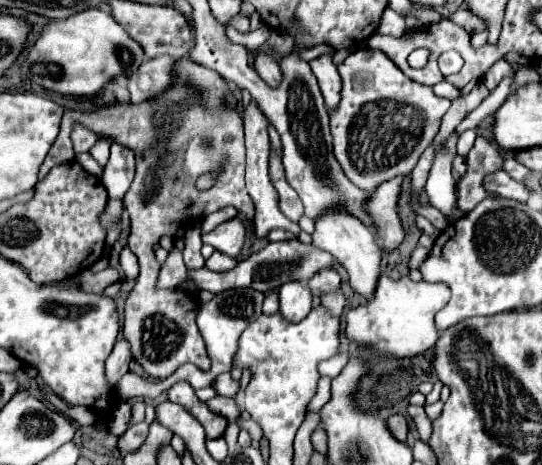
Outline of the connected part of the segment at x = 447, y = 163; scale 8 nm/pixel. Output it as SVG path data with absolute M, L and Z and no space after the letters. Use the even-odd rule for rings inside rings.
M451 133L445 141L447 151L435 153L435 163L429 173L425 191L429 195L429 203L439 209L445 219L451 223L453 213L457 209L457 193L455 193L455 181L451 177L451 161L457 155L455 145L457 145L457 133Z

